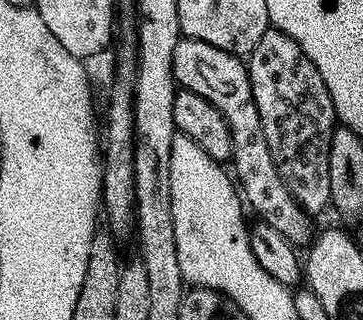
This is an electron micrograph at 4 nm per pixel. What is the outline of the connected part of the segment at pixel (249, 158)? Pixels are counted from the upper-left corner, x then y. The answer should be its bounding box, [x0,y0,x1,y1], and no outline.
[173,37,313,244]

